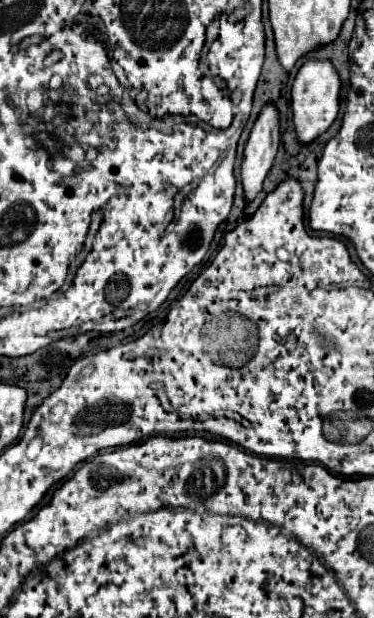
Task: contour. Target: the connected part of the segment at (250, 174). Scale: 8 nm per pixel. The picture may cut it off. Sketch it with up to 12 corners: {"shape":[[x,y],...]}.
{"shape":[[267,104],[245,144],[241,182],[253,202],[279,146],[279,112]]}

